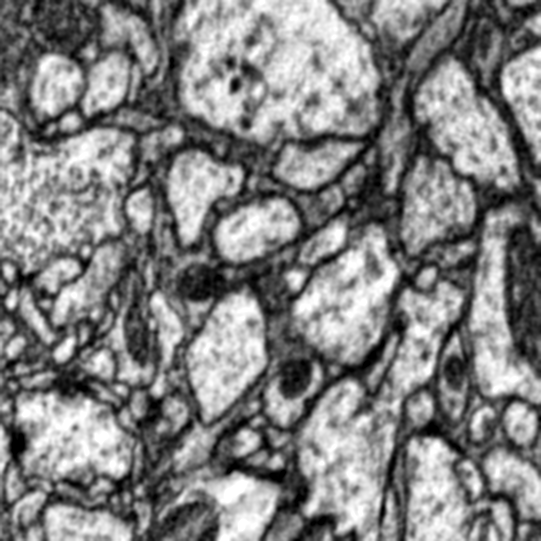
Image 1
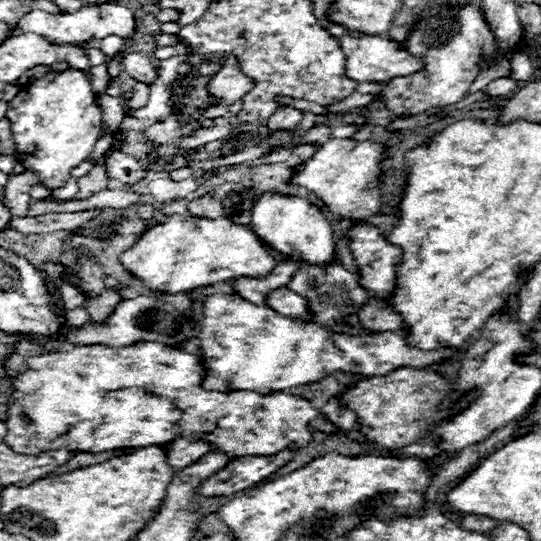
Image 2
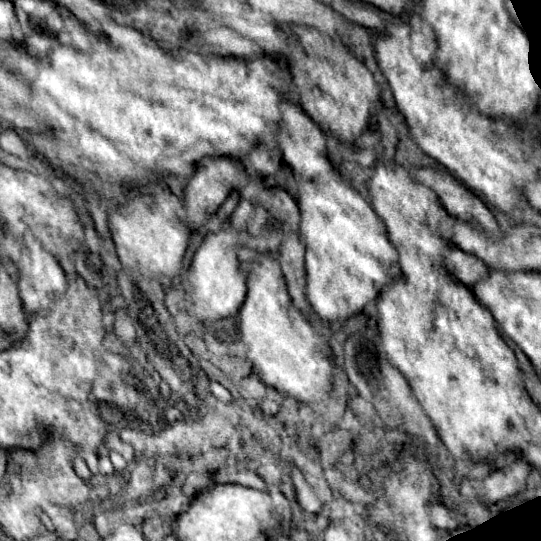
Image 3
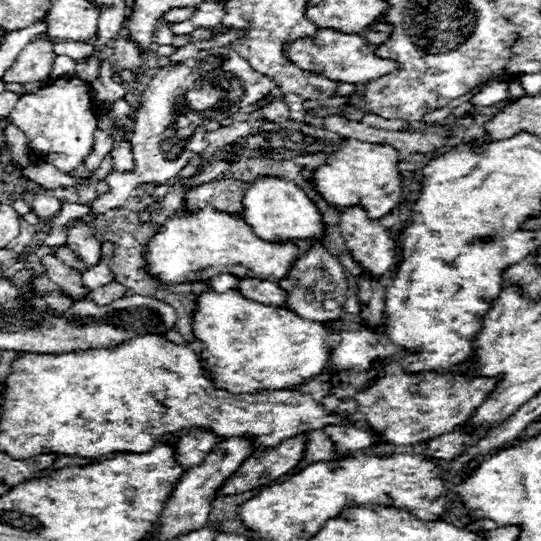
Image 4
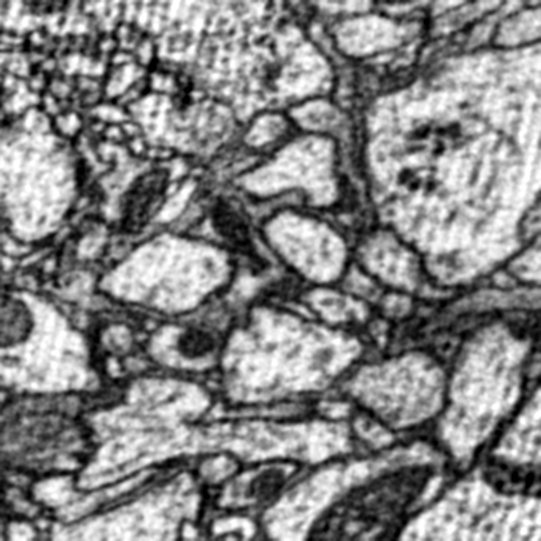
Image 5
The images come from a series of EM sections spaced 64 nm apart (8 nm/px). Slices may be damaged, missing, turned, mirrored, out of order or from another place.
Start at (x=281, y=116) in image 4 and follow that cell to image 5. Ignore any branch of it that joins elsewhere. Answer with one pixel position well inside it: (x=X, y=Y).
(x=267, y=128)

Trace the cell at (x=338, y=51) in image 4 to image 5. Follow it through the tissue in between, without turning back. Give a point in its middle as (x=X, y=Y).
(x=360, y=37)

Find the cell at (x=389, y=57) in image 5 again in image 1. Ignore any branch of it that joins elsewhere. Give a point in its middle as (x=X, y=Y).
(x=136, y=77)

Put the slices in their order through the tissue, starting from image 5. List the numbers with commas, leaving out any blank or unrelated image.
5, 1, 2, 3, 4

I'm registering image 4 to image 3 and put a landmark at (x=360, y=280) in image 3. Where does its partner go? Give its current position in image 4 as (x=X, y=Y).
(x=224, y=347)

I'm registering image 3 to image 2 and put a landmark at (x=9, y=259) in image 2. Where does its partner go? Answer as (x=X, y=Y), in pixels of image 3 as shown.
(x=371, y=512)

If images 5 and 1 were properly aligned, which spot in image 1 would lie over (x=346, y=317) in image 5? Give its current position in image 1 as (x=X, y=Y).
(x=348, y=226)

